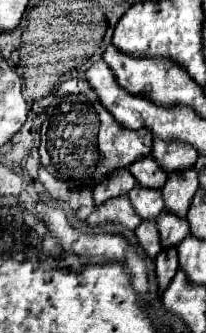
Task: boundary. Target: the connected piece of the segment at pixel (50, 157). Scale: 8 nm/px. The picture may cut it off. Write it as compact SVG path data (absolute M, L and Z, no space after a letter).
M73 77L57 85L51 93L51 103L45 107L45 121L41 127L41 165L67 183L75 183L79 187L95 187L103 181L113 169L129 167L137 159L151 153L153 135L149 129L137 129L137 133L129 129L121 129L113 121L107 109L103 109L101 101L93 93L87 77Z

